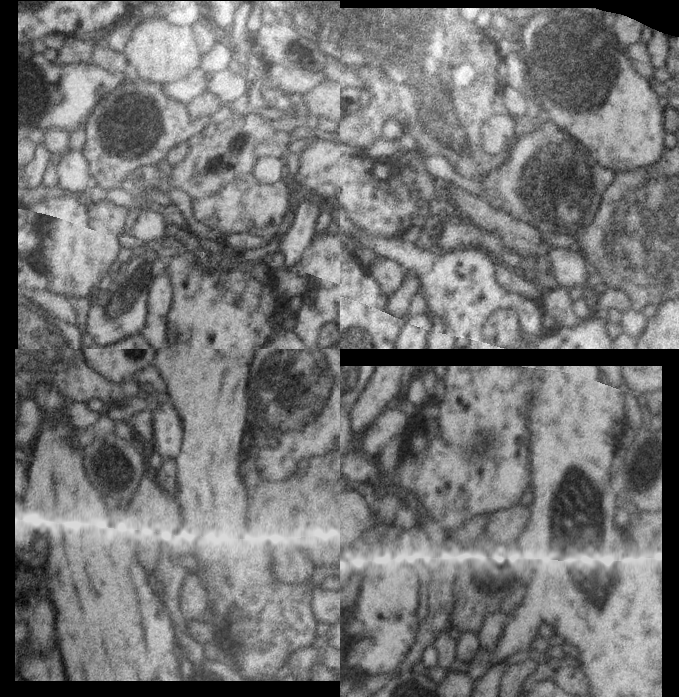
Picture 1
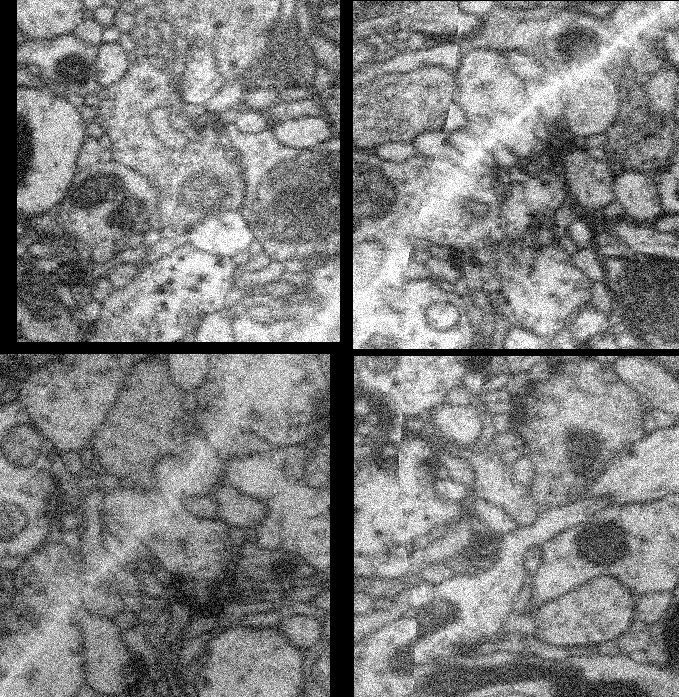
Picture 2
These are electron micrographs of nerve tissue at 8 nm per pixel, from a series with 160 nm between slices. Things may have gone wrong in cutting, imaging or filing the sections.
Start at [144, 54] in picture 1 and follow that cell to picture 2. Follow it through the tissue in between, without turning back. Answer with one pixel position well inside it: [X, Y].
[591, 99]

